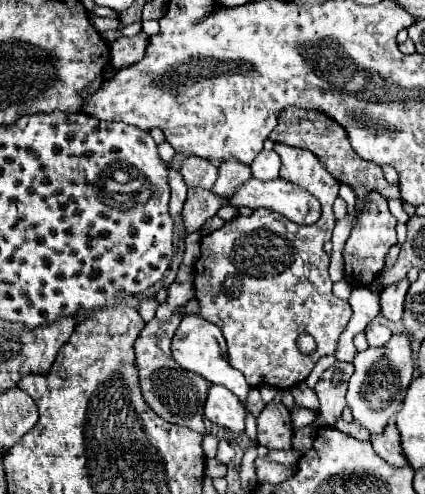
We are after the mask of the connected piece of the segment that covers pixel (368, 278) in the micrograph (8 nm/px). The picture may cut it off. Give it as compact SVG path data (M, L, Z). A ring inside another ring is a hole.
M369 192L367 200L365 200L365 208L359 214L357 224L353 226L353 232L343 248L343 270L345 270L345 280L353 286L369 286L383 270L385 266L385 258L387 252L391 250L391 246L397 244L397 236L395 236L395 224L397 220L391 216L389 208L387 208L387 200L379 196L379 192Z

